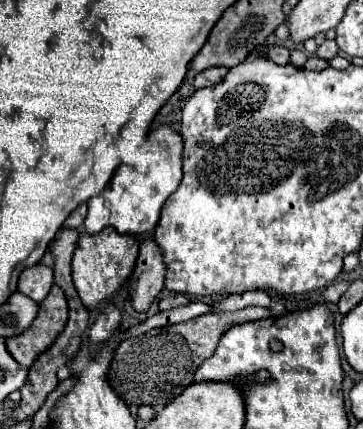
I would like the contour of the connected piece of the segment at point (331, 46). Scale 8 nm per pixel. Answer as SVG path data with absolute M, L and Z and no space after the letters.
M326 39L326 41L318 47L318 51L316 51L316 55L322 57L322 59L326 59L326 61L330 61L332 57L336 57L336 53L338 53L338 45L336 45L334 41L330 41L330 39Z

